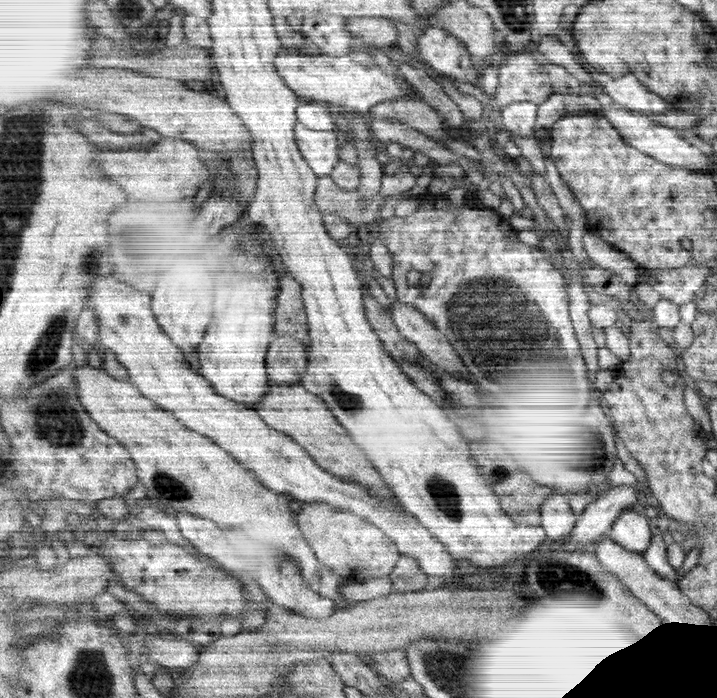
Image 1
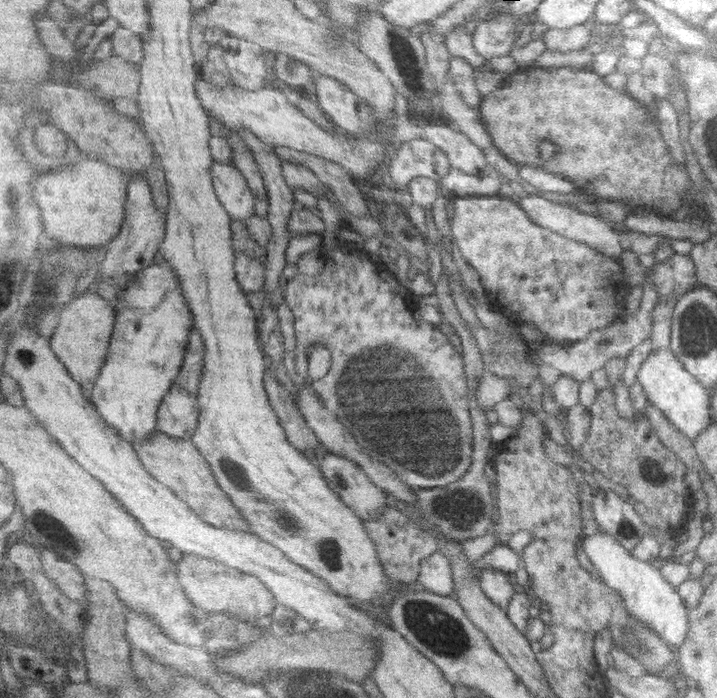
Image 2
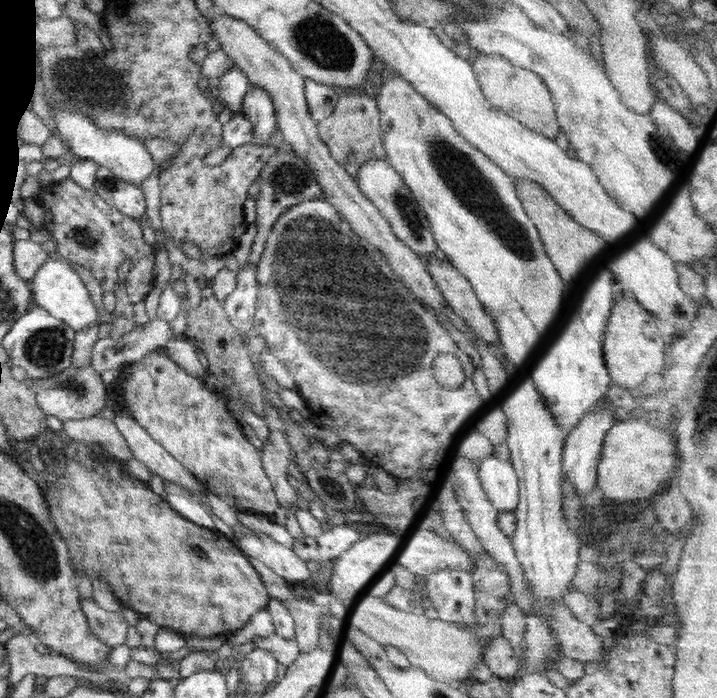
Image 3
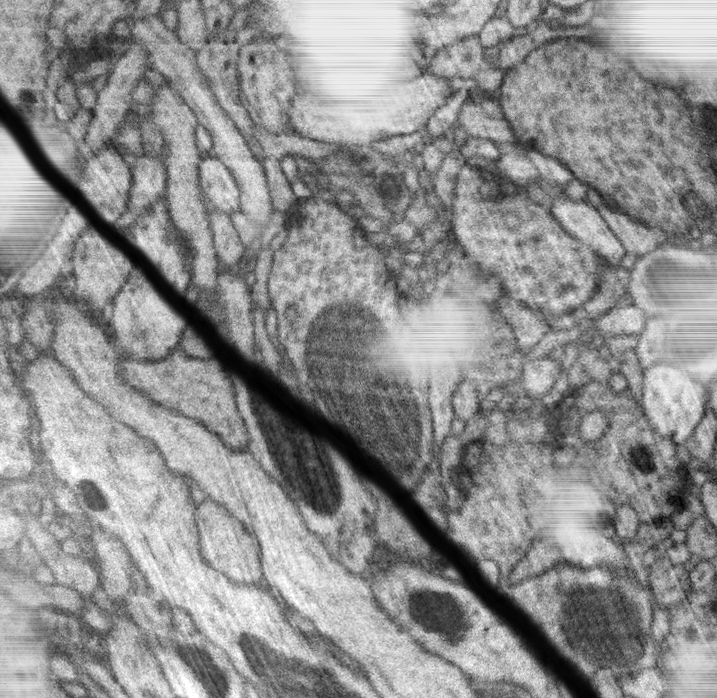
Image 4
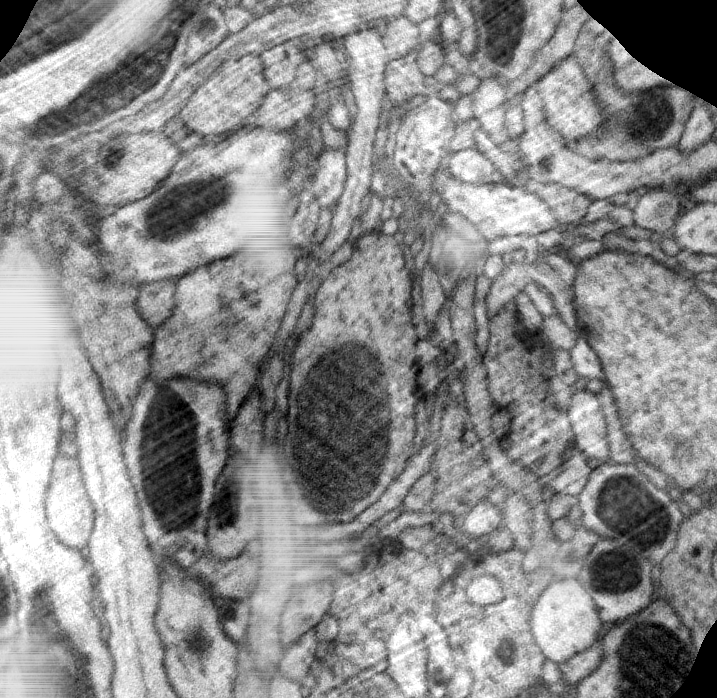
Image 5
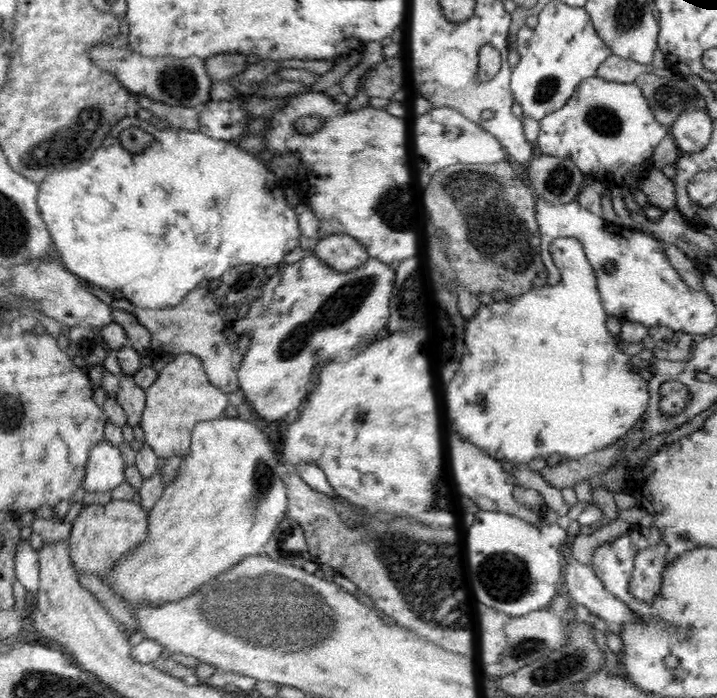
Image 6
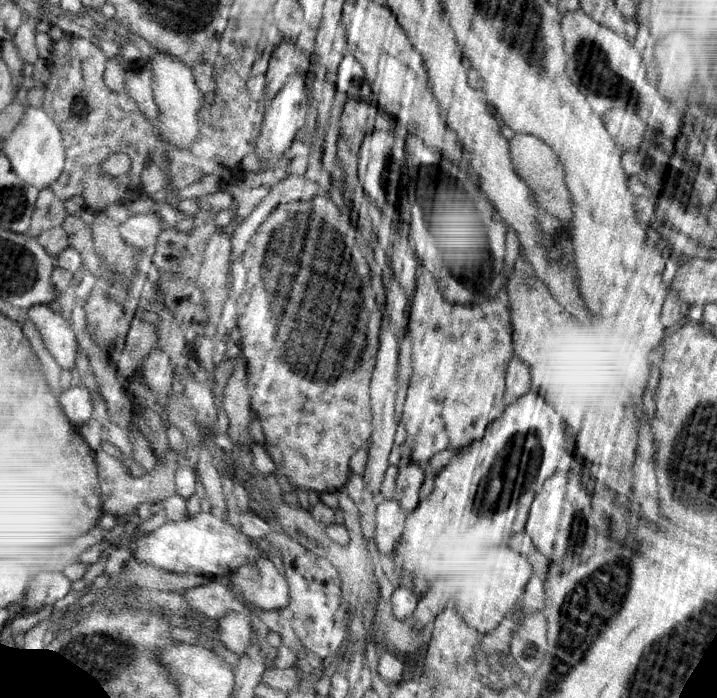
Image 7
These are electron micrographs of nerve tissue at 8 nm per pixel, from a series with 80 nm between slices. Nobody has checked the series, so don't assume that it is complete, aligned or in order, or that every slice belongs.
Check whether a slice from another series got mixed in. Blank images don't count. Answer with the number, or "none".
6

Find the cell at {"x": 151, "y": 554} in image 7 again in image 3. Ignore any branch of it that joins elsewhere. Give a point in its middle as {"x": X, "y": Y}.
{"x": 419, "y": 551}

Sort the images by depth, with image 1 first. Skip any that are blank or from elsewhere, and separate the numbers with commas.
1, 2, 3, 4, 5, 7

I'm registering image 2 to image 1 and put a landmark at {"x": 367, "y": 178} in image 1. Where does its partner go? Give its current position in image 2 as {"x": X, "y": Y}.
{"x": 280, "y": 227}

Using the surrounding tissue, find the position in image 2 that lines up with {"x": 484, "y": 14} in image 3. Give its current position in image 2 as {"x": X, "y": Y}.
{"x": 257, "y": 652}

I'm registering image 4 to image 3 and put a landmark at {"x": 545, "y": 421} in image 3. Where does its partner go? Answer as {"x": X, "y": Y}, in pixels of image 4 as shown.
{"x": 178, "y": 235}

